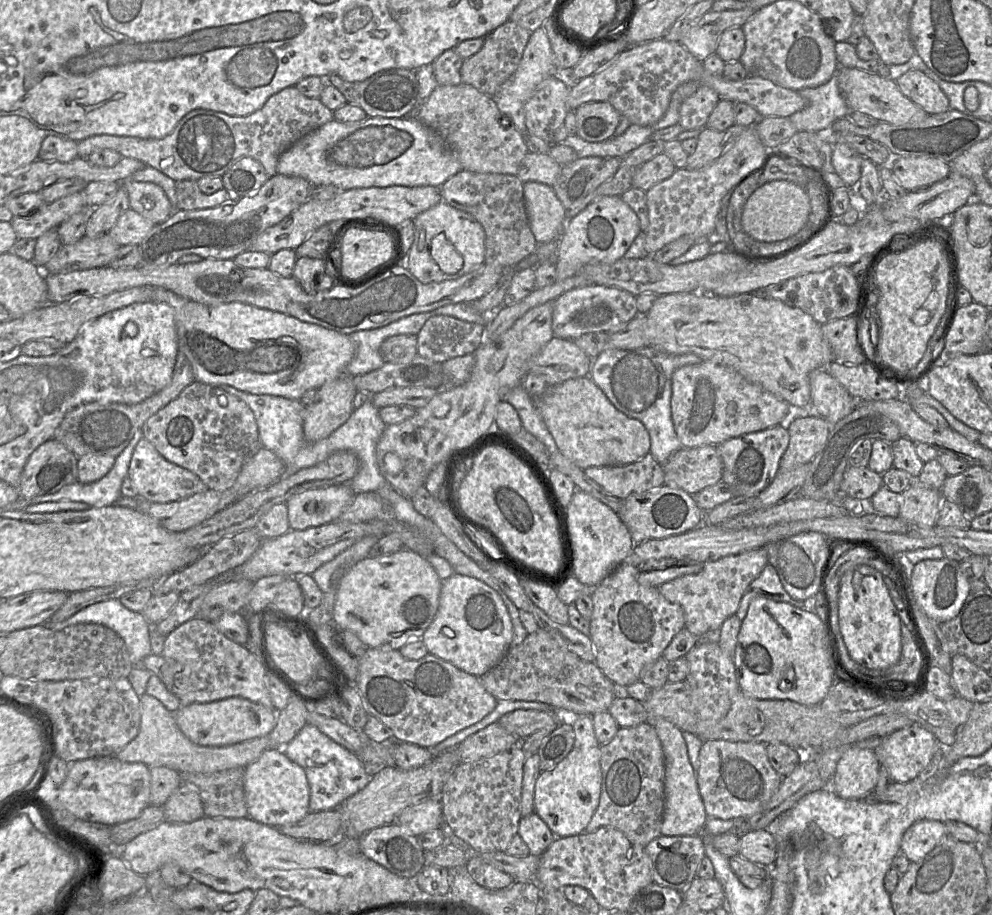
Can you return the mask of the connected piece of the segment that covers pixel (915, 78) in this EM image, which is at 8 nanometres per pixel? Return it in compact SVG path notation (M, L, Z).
M920 70L907 71L896 83L902 94L928 115L944 113L950 109L949 100L939 85Z

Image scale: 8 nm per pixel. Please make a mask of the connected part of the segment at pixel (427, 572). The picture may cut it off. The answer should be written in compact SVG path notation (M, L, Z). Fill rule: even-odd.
M406 548L380 557L367 556L364 559L355 563L353 566L348 568L344 573L338 576L338 588L334 603L332 620L334 620L340 628L355 634L366 646L370 648L378 648L383 645L388 645L391 649L399 650L409 640L414 638L421 638L425 630L431 624L439 606L441 583L442 580L439 578L436 571L429 563L429 561L426 559L426 557L423 557L418 553L408 550Z

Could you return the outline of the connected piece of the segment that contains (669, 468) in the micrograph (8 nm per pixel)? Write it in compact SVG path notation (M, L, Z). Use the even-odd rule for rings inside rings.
M717 445L681 448L662 464L665 485L691 495L722 481L723 462Z

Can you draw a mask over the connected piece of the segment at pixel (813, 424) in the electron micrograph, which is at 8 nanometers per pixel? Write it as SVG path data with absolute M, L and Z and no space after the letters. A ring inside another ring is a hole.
M818 415L797 417L788 427L789 445L780 460L780 470L809 463L826 443L830 424Z

